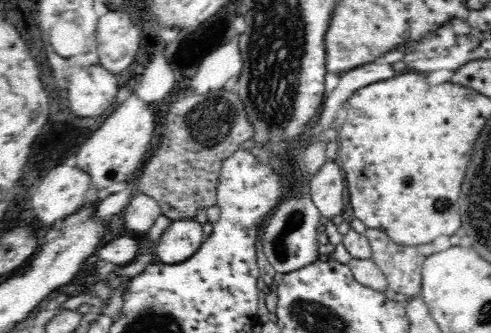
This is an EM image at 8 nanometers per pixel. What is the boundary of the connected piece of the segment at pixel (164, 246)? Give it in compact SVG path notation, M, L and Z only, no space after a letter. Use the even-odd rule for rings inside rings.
M196 217L174 220L157 239L155 255L162 262L178 263L194 255L204 240L204 229Z

